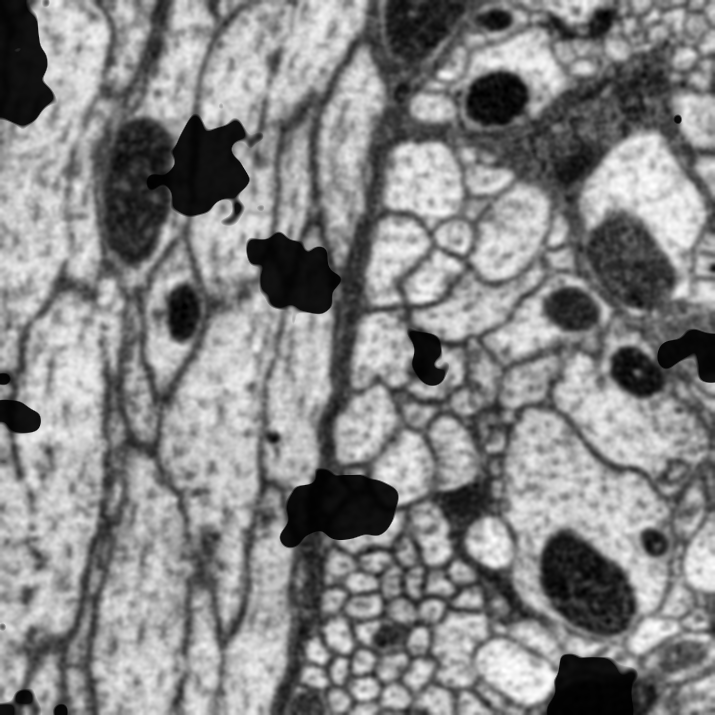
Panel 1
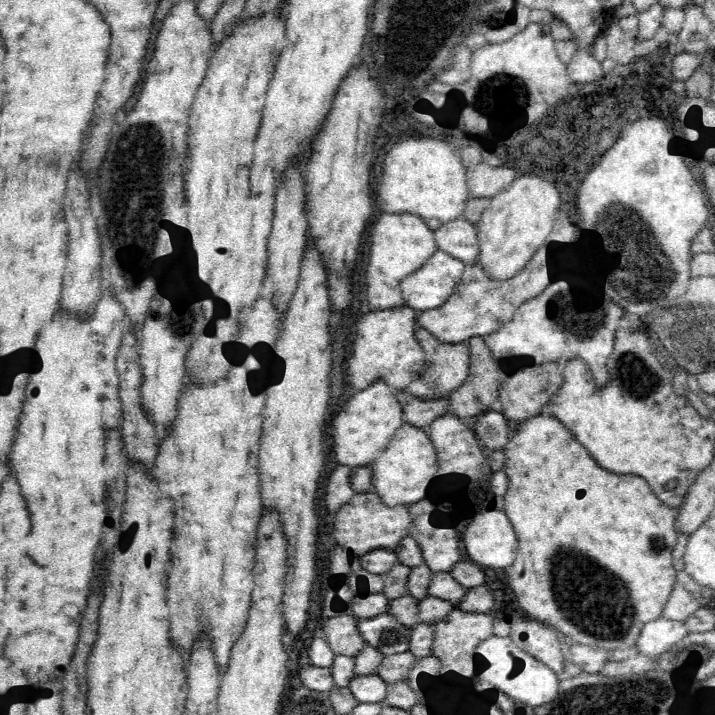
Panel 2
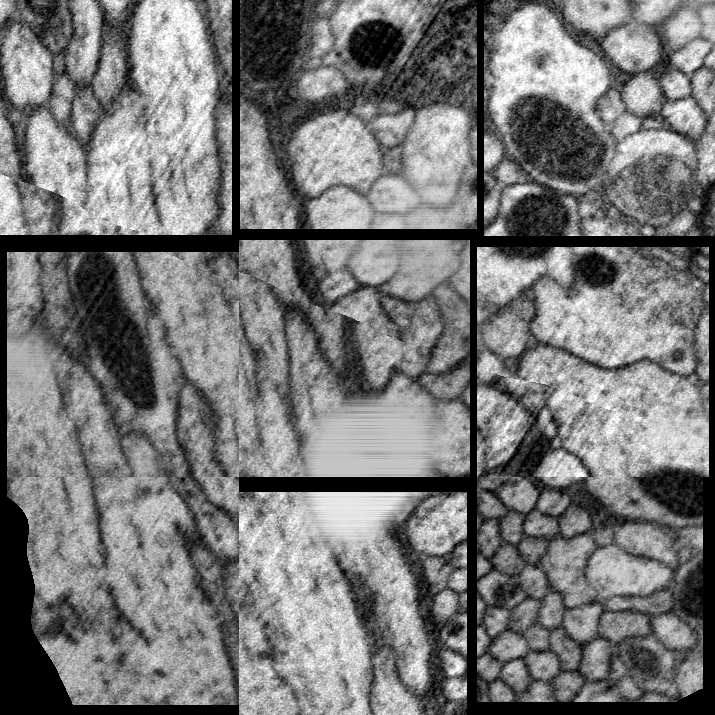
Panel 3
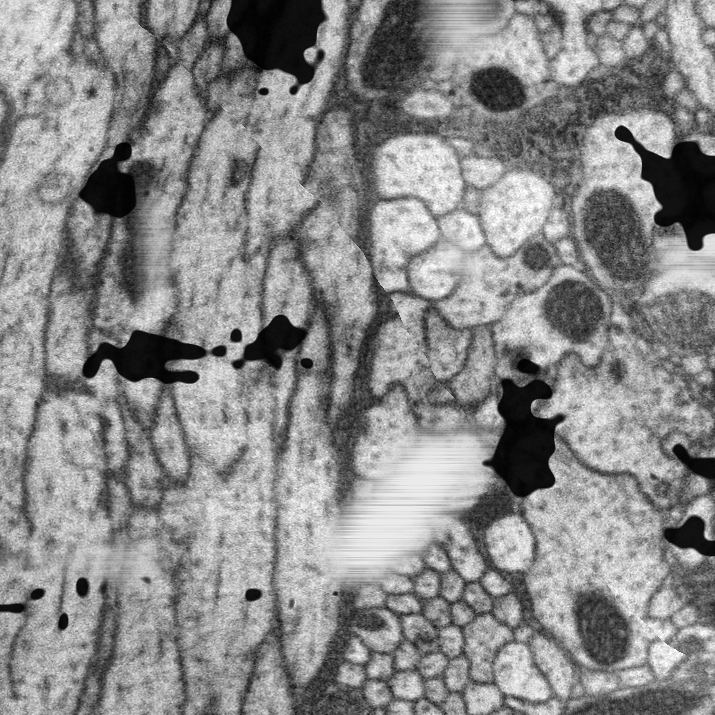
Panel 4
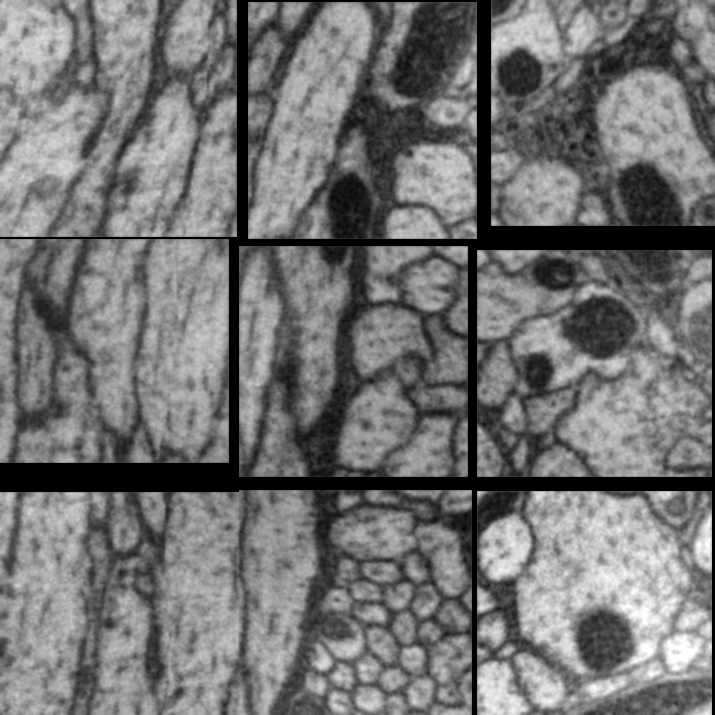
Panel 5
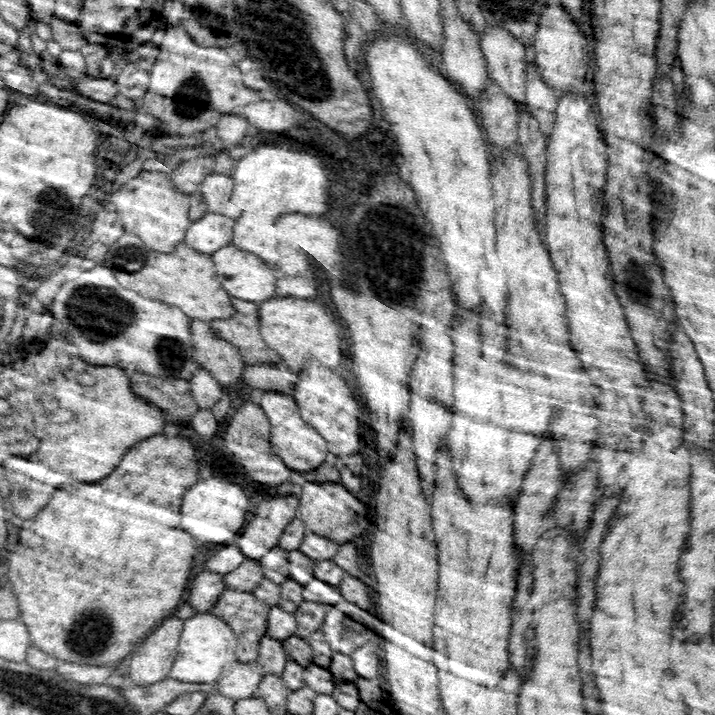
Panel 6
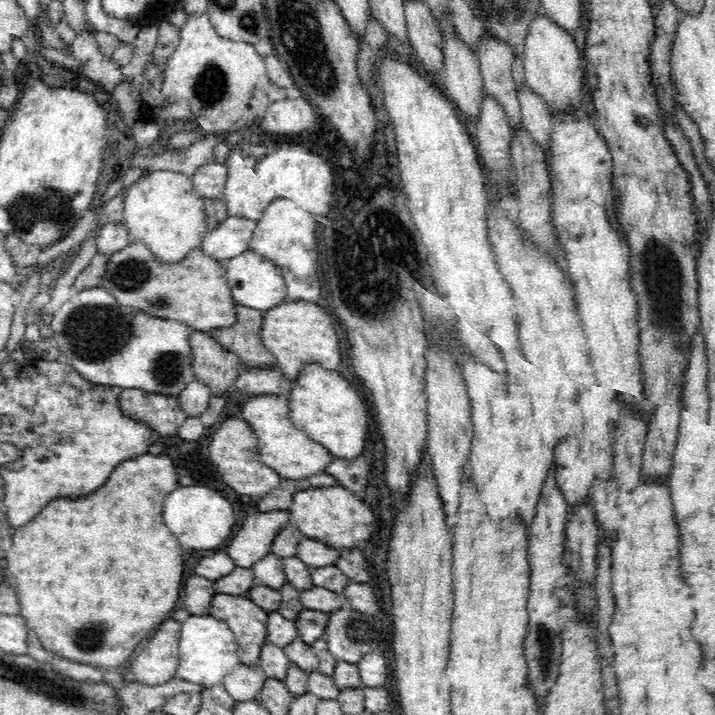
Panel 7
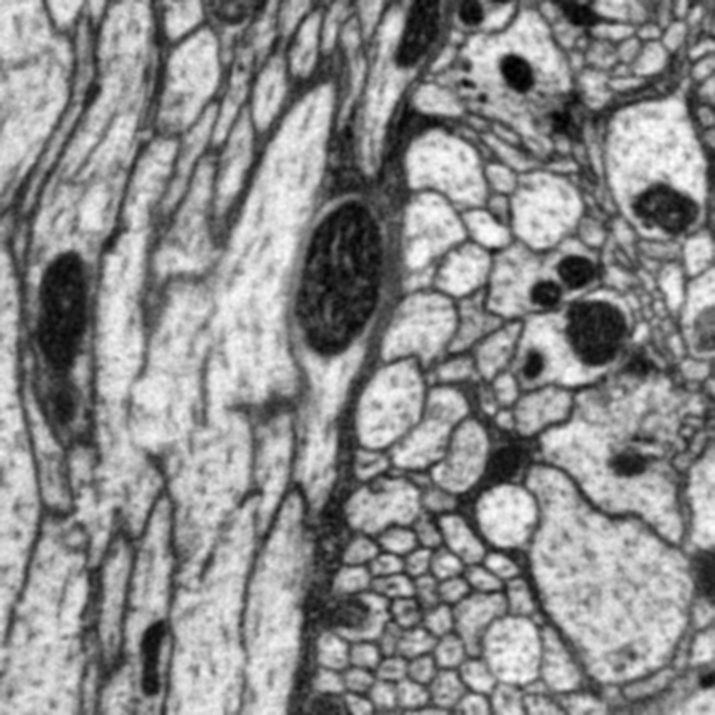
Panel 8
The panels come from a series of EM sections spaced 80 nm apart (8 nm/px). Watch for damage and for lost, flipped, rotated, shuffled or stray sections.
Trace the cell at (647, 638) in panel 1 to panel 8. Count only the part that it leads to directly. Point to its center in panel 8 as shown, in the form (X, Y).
(707, 644)

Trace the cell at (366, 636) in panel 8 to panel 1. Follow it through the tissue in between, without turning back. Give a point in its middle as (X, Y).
(337, 633)

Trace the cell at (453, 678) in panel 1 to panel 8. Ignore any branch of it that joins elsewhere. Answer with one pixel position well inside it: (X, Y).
(472, 615)

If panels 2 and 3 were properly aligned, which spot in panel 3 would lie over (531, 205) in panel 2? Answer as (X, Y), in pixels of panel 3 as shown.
(441, 133)

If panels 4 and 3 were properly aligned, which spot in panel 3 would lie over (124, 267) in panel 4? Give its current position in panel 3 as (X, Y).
(121, 371)

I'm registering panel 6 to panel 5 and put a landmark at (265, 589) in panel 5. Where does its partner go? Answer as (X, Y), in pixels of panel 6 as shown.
(416, 601)

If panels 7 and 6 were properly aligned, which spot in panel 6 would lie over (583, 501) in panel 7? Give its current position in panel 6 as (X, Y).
(583, 488)

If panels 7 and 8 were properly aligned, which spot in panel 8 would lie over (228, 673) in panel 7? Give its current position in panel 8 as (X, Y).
(493, 671)

